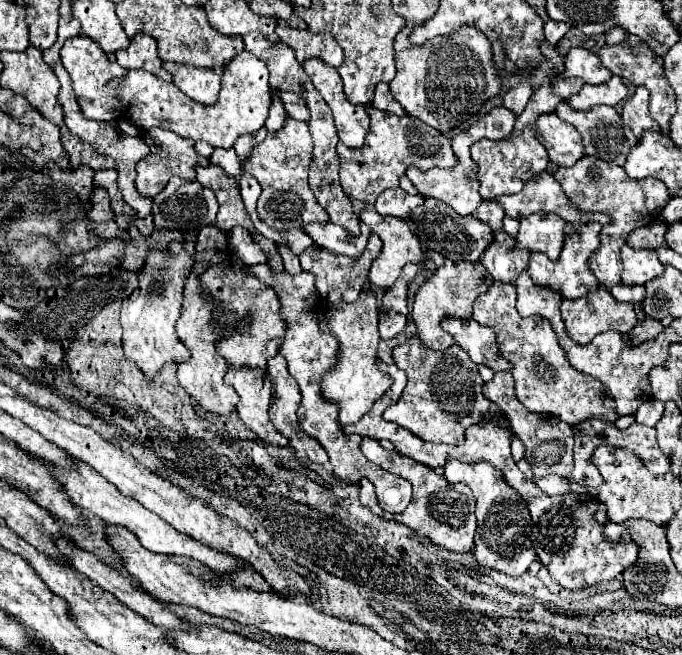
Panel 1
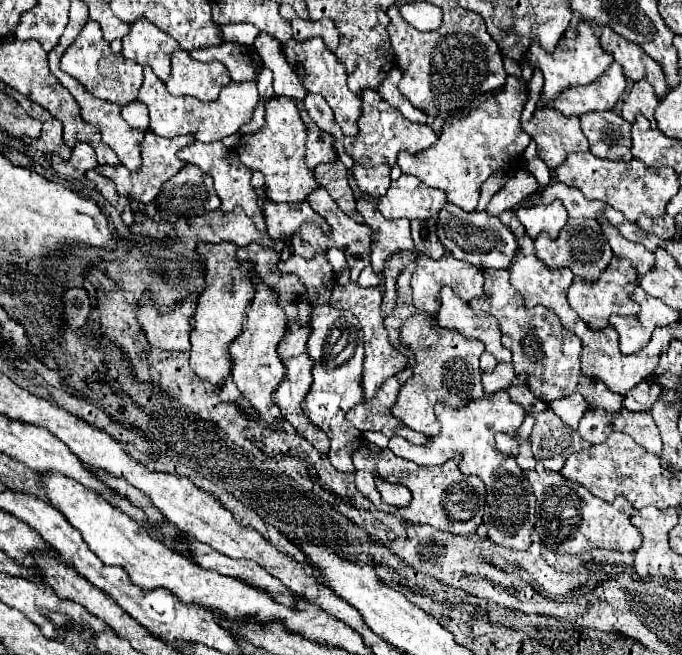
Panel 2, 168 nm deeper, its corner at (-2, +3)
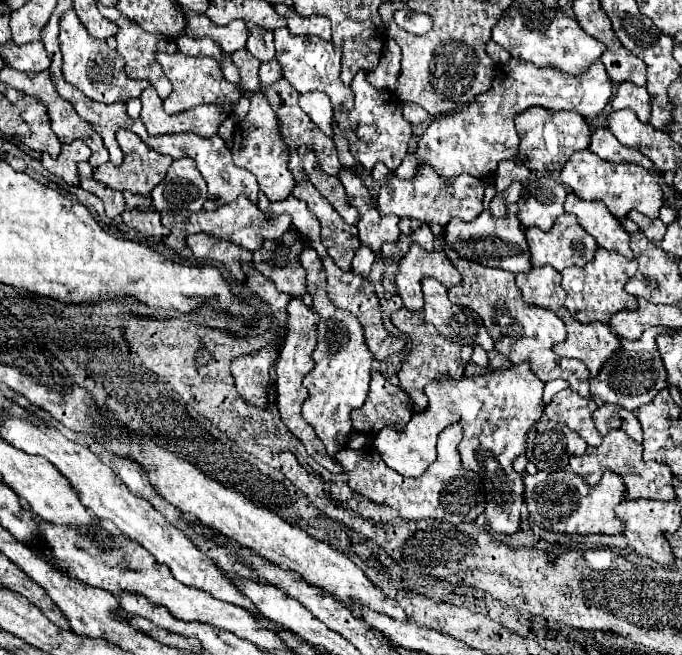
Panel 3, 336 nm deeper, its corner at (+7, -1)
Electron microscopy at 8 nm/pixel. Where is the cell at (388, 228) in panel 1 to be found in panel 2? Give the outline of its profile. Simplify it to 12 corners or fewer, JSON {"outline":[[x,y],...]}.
{"outline":[[374,202],[356,208],[372,228],[372,268],[414,248],[410,222],[382,218]]}

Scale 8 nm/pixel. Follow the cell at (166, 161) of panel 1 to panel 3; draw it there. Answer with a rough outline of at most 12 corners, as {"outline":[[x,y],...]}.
{"outline":[[117,130],[125,160],[95,168],[93,178],[119,192],[149,194],[163,182],[169,156]]}

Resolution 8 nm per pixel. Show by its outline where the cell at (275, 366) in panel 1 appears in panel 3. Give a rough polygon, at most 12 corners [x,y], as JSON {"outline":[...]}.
{"outline":[[291,298],[275,364],[277,408],[309,456],[343,472],[301,416],[319,316]]}

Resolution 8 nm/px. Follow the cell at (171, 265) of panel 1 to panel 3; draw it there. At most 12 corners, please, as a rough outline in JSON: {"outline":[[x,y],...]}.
{"outline":[[247,196],[215,212],[165,214],[185,236],[207,232],[247,250],[279,240],[289,214],[263,216]]}

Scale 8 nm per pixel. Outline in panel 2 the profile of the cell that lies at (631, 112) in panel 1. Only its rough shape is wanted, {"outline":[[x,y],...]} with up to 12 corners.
{"outline":[[646,80],[634,82],[620,114],[630,124],[642,114],[656,128],[658,98]]}

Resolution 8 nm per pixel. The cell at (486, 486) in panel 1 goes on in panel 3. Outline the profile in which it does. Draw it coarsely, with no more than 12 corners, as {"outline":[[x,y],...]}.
{"outline":[[529,362],[425,386],[429,406],[373,444],[391,470],[421,476],[443,428],[463,426],[487,522],[519,528],[511,464],[543,416]]}

